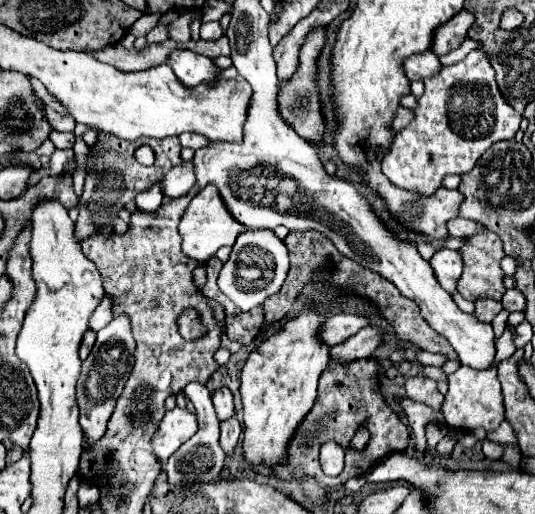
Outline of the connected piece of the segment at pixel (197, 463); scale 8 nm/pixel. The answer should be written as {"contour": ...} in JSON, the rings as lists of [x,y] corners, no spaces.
{"contour":[[[188,383],[184,387],[184,395],[194,403],[194,411],[196,411],[200,429],[164,465],[164,471],[168,475],[168,483],[172,489],[176,489],[176,485],[188,485],[188,483],[196,483],[196,481],[200,481],[200,483],[214,481],[224,467],[224,451],[220,449],[220,441],[218,441],[220,439],[220,423],[214,413],[210,391],[202,383]]]}

